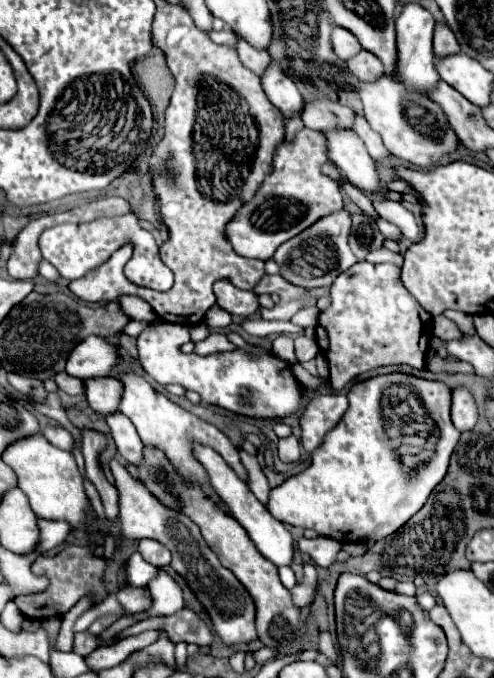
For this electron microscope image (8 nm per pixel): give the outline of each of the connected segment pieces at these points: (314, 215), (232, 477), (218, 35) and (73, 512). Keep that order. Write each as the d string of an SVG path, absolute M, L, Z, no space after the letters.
M302 128L296 132L292 142L282 142L272 156L272 174L264 178L254 198L246 202L236 216L226 226L226 238L244 258L270 260L280 244L304 232L312 222L324 218L324 214L334 214L342 210L342 188L336 180L320 172L324 162L330 162L326 156L326 140L320 132Z
M198 442L192 444L192 448L194 448L192 450L194 458L204 466L204 470L208 474L212 490L228 506L230 516L236 518L242 524L242 528L248 532L248 536L256 544L258 552L264 558L268 558L272 564L276 564L276 566L290 566L290 562L292 562L292 550L294 550L294 540L292 540L290 532L284 528L284 524L278 522L276 518L272 518L272 514L266 510L266 506L256 500L256 496L250 492L248 484L238 478L238 474L224 462L224 458L218 452L214 452L212 448L202 446Z
M220 30L220 32L212 32L210 38L216 42L216 44L230 44L230 46L236 46L236 38L234 38L234 32L232 30Z
M42 432L30 434L28 438L12 442L4 454L2 460L16 472L18 476L18 488L28 496L30 508L38 518L46 520L66 520L74 528L84 528L88 522L90 502L84 492L82 476L76 468L74 456L70 452L64 452L56 446L52 446Z

